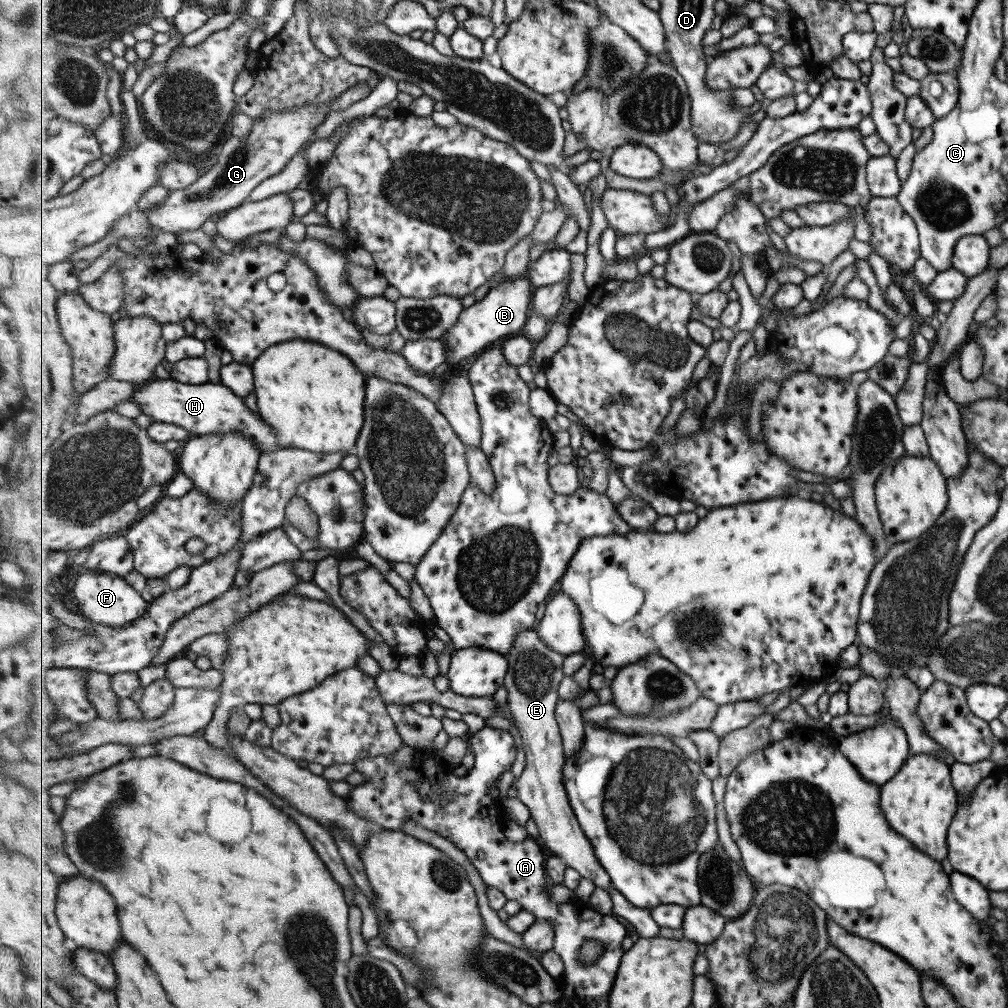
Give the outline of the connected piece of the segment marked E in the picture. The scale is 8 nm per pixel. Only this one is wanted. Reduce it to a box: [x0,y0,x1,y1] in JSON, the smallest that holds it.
[504,628,614,893]

